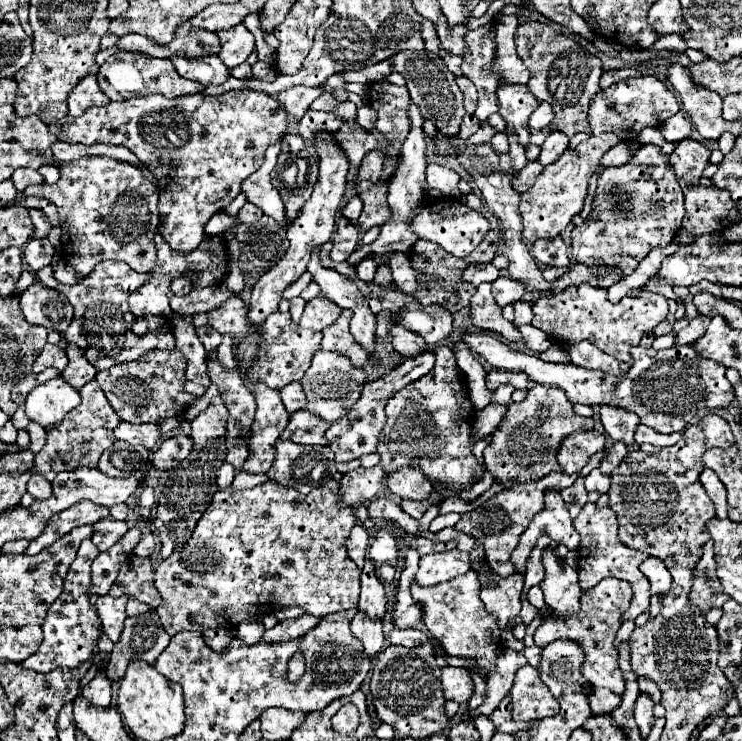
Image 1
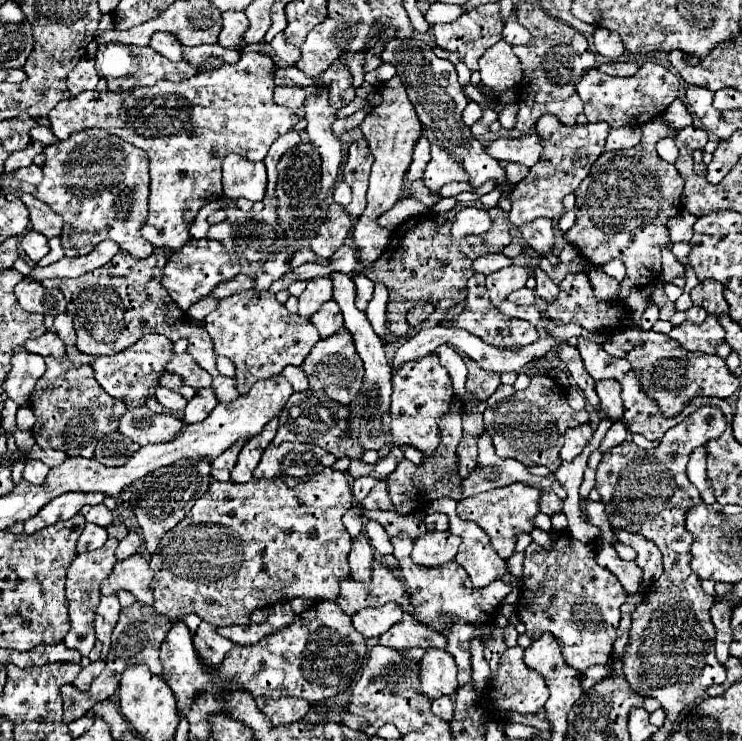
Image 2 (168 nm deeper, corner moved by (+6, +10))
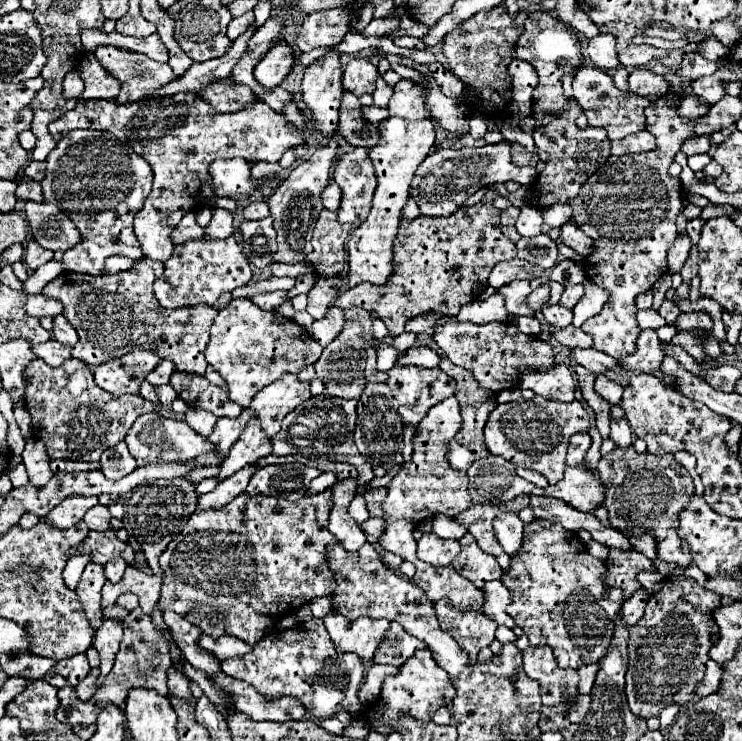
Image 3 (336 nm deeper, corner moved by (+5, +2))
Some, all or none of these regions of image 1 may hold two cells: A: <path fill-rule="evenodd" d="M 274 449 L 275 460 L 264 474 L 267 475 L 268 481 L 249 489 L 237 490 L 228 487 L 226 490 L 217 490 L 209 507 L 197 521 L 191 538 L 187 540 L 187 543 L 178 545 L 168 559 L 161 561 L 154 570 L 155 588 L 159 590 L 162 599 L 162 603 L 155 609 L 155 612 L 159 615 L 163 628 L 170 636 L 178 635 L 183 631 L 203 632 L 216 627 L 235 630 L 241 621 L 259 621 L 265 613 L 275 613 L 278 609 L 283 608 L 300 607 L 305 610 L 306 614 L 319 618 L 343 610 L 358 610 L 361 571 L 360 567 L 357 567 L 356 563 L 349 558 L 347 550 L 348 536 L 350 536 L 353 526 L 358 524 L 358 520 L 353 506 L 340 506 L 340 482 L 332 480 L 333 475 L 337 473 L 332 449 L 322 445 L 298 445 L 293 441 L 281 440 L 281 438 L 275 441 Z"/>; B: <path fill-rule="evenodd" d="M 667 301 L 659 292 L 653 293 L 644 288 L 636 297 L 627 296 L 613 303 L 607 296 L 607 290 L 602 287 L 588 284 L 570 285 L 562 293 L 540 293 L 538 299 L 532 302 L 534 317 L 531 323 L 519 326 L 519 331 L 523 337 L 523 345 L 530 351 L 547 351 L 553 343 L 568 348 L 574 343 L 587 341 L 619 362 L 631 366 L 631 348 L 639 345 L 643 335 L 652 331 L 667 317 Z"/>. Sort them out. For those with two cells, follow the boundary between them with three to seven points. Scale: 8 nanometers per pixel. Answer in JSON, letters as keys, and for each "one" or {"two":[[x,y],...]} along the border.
{"A":{"two":[[268,480],[283,486],[291,486],[302,493],[332,480]]},"B":{"two":[[529,324],[533,324],[542,330],[553,342]]}}

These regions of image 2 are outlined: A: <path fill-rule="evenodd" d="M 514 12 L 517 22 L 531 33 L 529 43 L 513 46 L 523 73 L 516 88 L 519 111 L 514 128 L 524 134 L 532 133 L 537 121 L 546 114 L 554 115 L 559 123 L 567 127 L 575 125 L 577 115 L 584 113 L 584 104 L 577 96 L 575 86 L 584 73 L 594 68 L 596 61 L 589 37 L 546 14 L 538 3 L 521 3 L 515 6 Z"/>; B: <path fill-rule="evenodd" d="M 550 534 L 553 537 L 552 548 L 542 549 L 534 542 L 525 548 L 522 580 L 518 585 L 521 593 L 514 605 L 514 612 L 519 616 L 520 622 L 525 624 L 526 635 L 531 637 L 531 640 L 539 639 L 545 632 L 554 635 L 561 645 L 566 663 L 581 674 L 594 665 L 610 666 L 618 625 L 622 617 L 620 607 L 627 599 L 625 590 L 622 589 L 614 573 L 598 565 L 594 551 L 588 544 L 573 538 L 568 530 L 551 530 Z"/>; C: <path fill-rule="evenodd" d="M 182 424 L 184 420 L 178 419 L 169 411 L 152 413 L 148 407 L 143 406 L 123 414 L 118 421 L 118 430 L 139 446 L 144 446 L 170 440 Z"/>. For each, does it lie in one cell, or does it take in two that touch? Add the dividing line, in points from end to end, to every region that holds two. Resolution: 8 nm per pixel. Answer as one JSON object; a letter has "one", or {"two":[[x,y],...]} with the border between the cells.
{"A":"one","B":"one","C":"one"}

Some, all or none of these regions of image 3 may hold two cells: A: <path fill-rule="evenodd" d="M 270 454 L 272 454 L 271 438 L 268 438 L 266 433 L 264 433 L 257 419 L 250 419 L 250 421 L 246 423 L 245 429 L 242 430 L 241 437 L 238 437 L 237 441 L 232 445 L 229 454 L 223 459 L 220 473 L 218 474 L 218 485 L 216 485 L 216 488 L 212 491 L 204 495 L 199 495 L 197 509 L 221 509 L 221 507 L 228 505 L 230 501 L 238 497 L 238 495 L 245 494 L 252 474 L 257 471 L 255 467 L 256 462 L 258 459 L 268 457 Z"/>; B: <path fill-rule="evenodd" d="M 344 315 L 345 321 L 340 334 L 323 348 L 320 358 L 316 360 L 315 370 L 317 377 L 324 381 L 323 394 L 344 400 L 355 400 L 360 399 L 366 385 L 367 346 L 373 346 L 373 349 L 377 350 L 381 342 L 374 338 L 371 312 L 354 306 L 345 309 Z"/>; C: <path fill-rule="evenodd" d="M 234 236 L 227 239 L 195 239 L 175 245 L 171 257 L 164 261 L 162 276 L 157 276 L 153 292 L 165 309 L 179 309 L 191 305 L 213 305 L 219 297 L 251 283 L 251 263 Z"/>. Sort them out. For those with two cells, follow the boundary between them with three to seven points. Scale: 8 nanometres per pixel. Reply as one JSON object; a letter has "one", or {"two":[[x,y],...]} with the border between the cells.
{"A":{"two":[[254,464],[246,465],[231,476],[219,480]]},"B":"one","C":"one"}

